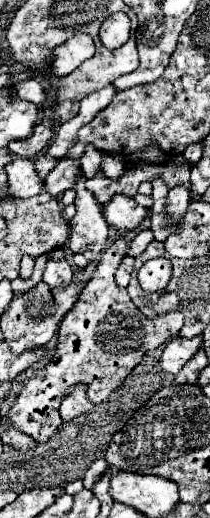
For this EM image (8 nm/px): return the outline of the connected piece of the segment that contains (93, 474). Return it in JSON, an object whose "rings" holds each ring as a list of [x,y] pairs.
{"rings":[[[97,460],[97,462],[93,462],[93,464],[89,466],[89,470],[85,472],[85,478],[83,478],[85,488],[87,488],[87,490],[93,490],[95,482],[103,478],[103,474],[107,472],[107,468],[109,468],[109,464],[107,464],[105,460]]]}

